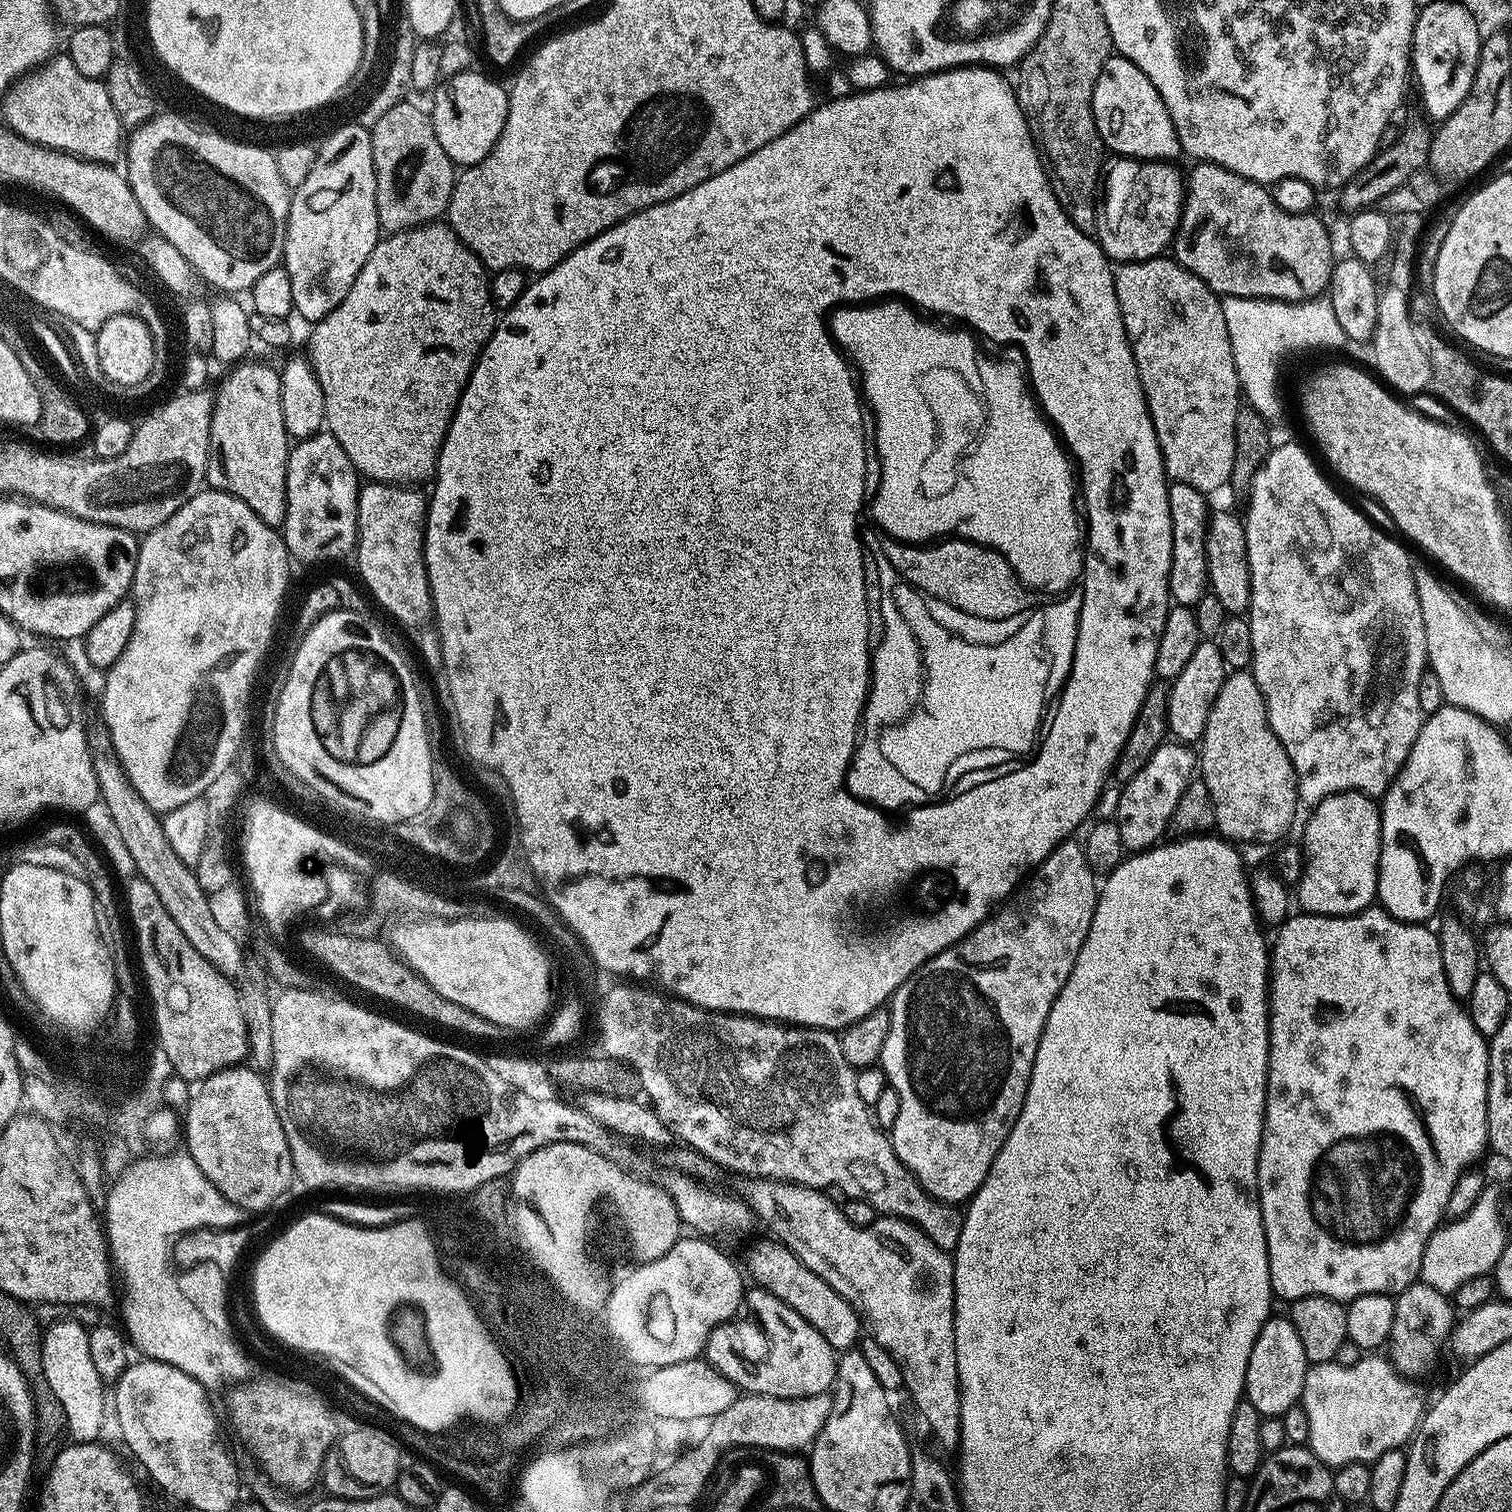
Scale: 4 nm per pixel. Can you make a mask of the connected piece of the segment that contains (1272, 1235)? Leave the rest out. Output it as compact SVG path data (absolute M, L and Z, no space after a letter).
M1369 906L1355 916L1314 916L1311 914L1289 915L1279 925L1280 937L1270 952L1270 1019L1268 1033L1270 1034L1270 1058L1268 1059L1268 1102L1264 1111L1264 1137L1260 1143L1260 1157L1258 1158L1258 1186L1260 1187L1260 1209L1262 1222L1266 1230L1266 1246L1268 1247L1268 1261L1270 1262L1270 1282L1272 1291L1285 1302L1291 1302L1307 1296L1328 1296L1331 1300L1351 1302L1358 1296L1382 1292L1385 1294L1399 1294L1414 1283L1420 1275L1420 1263L1423 1250L1429 1236L1441 1223L1440 1215L1445 1215L1450 1194L1454 1186L1460 1181L1462 1173L1469 1167L1471 1160L1479 1158L1488 1148L1488 1046L1489 1041L1474 1026L1459 1001L1452 995L1450 986L1446 982L1446 970L1442 966L1442 950L1440 937L1435 931L1431 932L1424 924L1404 924L1389 916L1379 906Z

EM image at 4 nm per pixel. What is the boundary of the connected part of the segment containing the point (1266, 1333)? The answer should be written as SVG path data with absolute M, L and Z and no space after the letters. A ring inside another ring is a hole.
M1273 1314L1262 1326L1258 1342L1254 1342L1254 1350L1250 1350L1244 1396L1252 1403L1254 1410L1260 1412L1261 1417L1283 1417L1286 1410L1297 1407L1309 1367L1306 1350L1302 1350L1298 1330L1294 1330L1291 1319L1287 1315Z

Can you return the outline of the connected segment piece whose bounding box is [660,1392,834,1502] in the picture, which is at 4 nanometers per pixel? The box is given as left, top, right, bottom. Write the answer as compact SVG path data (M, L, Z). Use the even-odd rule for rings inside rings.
M824 1392L816 1396L807 1396L804 1399L792 1400L778 1399L777 1396L754 1395L752 1393L747 1393L737 1397L737 1400L728 1406L726 1410L712 1417L708 1428L706 1442L701 1444L698 1450L694 1450L694 1452L691 1451L688 1456L684 1456L684 1458L682 1458L682 1460L686 1460L686 1462L688 1462L688 1466L690 1466L690 1460L692 1460L692 1462L696 1462L696 1464L694 1464L696 1472L694 1472L694 1470L690 1472L690 1468L688 1468L688 1474L684 1476L684 1472L680 1470L680 1460L678 1460L678 1472L682 1474L682 1478L680 1478L680 1480L674 1480L672 1484L668 1484L668 1482L666 1482L666 1480L668 1480L668 1472L660 1478L660 1480L664 1482L664 1502L668 1502L668 1498L670 1498L670 1502L672 1502L674 1498L678 1498L680 1502L688 1502L694 1494L702 1496L703 1492L706 1490L705 1486L711 1478L721 1456L734 1448L754 1447L764 1448L763 1450L767 1451L791 1452L802 1452L809 1449L834 1415L834 1407L832 1408L832 1400L830 1397L831 1395L829 1395L828 1392Z

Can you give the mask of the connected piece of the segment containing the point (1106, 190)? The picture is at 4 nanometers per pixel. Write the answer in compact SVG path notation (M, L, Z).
M1131 158L1113 159L1102 180L1102 211L1098 216L1098 243L1105 256L1112 262L1135 262L1154 260L1163 248L1171 245L1176 228L1180 225L1180 215L1184 213L1186 180L1172 169L1168 162L1145 162Z

